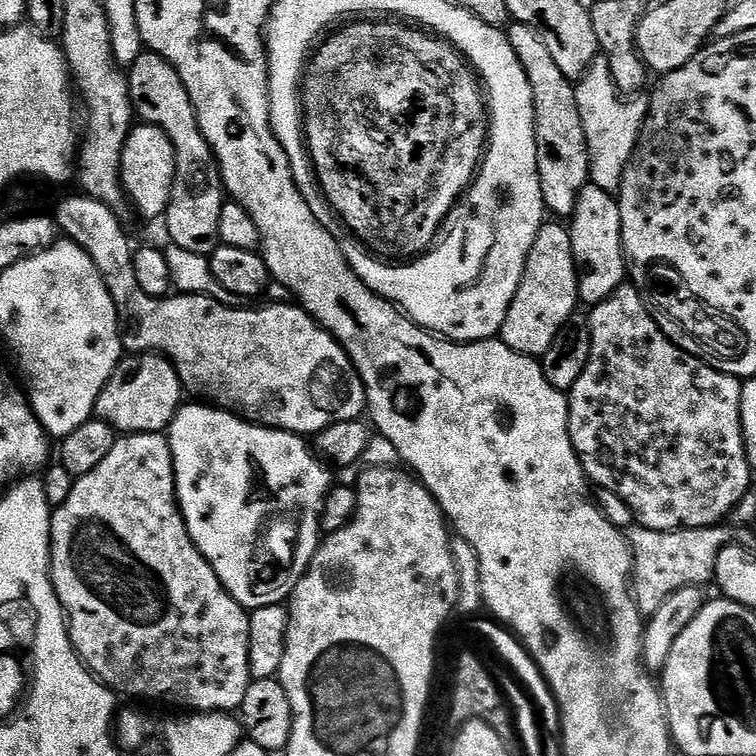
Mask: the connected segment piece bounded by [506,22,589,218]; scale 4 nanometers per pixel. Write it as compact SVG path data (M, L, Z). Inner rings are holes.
M509 23L506 35L534 94L534 126L536 127L536 153L538 154L538 174L542 186L542 198L549 213L557 212L560 218L571 217L576 208L576 198L588 179L588 147L586 134L582 130L582 117L578 114L576 89L573 81L558 70L550 50L542 43L542 38L530 30L530 26Z

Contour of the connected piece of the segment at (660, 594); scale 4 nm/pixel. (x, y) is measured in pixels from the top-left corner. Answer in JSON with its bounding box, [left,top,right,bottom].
[627,526,734,618]

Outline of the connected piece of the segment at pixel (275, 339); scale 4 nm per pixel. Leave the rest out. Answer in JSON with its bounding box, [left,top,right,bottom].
[116,294,366,434]

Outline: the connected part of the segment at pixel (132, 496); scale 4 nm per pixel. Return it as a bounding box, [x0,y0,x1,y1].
[50,432,253,713]

